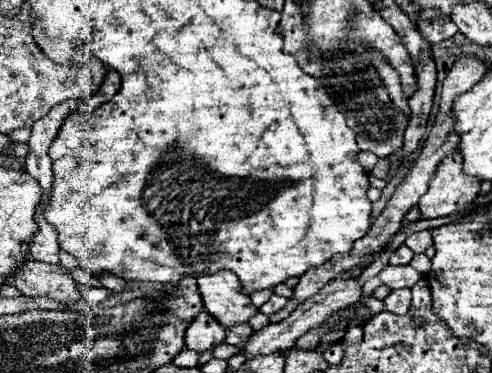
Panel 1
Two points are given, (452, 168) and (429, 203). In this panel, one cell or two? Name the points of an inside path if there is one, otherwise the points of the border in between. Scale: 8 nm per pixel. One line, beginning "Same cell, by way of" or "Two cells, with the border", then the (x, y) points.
Same cell, by way of (446, 176)

